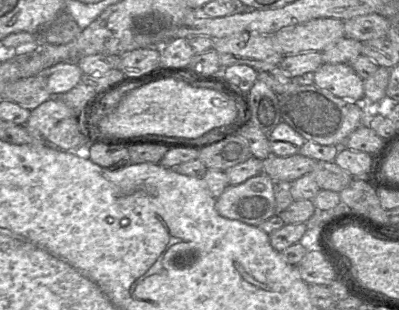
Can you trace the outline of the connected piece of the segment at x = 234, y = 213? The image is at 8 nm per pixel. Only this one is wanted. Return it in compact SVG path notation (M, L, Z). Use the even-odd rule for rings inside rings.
M262 172L240 184L229 185L216 198L215 207L221 216L258 226L265 220L276 215L274 181L266 173Z

